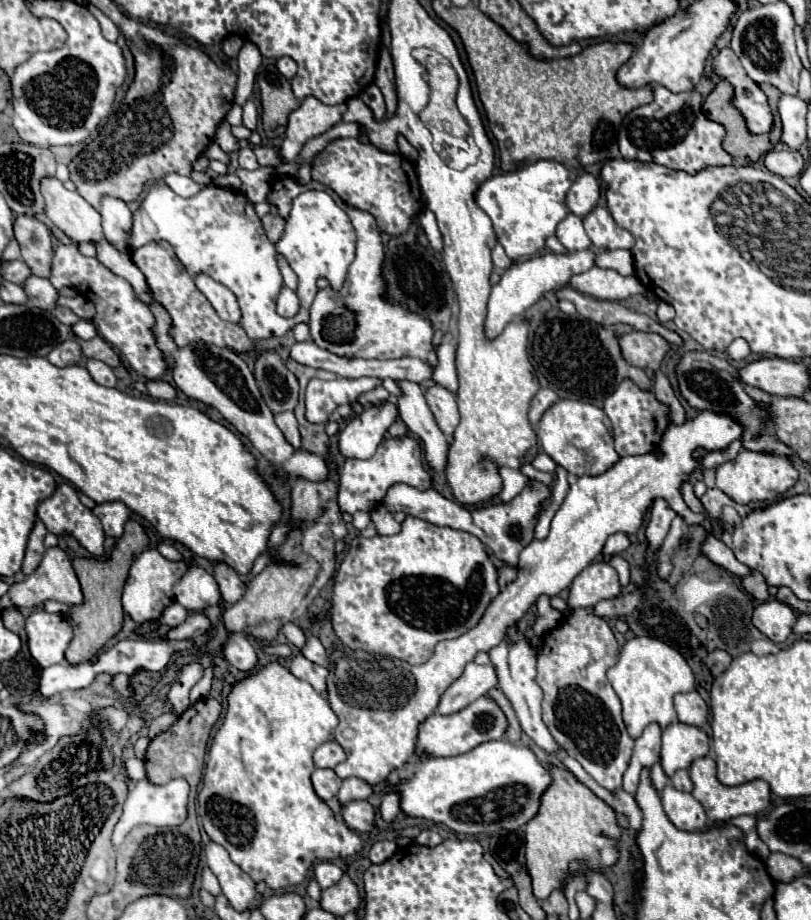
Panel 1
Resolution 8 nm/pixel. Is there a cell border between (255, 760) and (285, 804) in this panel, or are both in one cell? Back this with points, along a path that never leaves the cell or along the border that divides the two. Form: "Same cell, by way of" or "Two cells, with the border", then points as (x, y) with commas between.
Same cell, by way of (281, 804)

